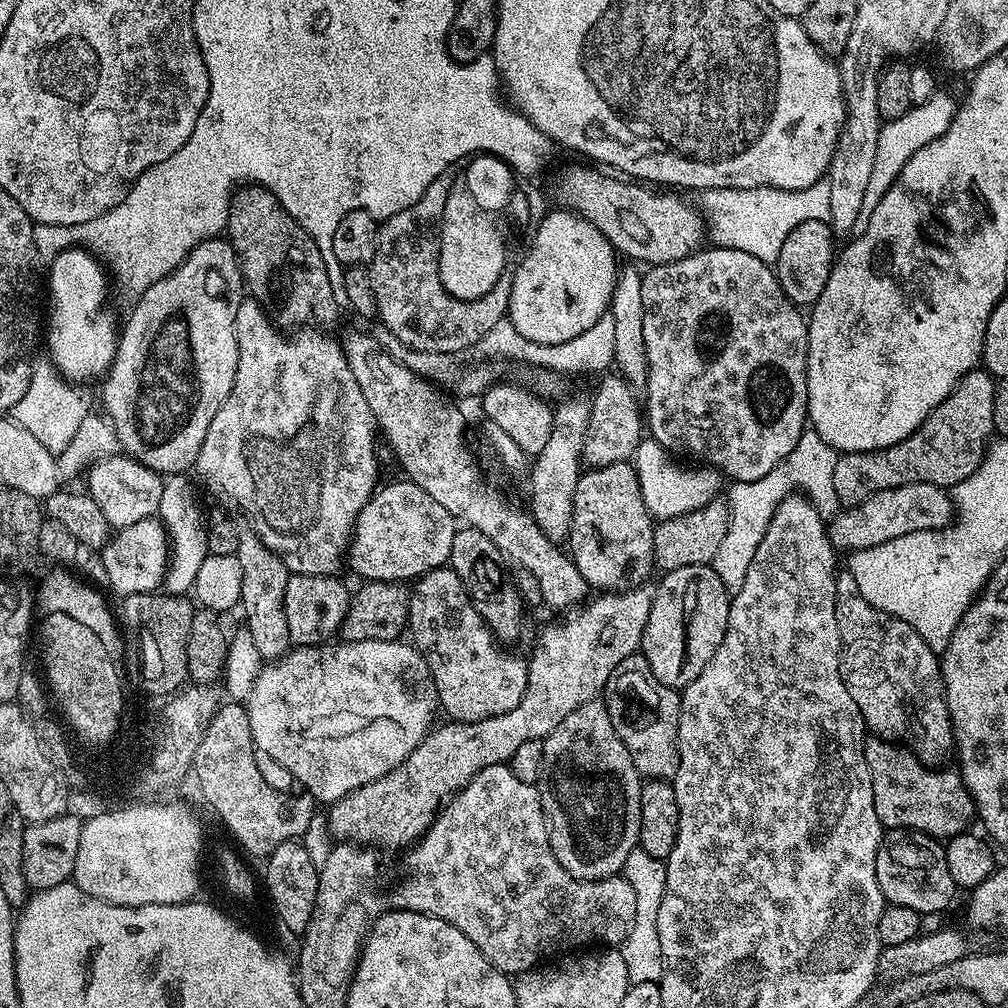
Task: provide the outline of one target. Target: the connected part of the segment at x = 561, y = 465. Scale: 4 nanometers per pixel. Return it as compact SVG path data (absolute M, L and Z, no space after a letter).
M564 400L555 405L552 429L546 446L531 461L532 505L530 511L534 522L557 542L567 541L574 518L574 490L582 471L582 446L586 440L586 426L590 418L590 404L585 400Z

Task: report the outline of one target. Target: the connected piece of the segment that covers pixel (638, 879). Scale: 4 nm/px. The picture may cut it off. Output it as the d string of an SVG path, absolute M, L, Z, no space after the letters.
M639 846L630 850L624 863L623 878L634 889L634 926L630 926L630 934L622 945L629 984L658 982L664 977L662 942L658 942L658 910L662 907L662 894L666 894L667 869L665 861L646 854Z

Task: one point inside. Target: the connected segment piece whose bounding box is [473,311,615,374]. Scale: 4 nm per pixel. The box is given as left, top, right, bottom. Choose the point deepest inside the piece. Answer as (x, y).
(592, 351)

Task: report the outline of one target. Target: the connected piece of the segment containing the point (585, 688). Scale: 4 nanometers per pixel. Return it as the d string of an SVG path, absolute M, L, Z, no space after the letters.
M648 586L627 588L624 592L600 592L587 602L565 611L564 620L546 625L528 660L526 694L522 702L514 706L514 710L482 722L444 722L440 729L437 727L429 731L415 752L411 752L397 768L390 770L390 774L382 774L382 778L366 782L366 786L358 786L358 790L348 793L329 807L331 835L338 840L348 839L365 846L385 844L395 850L419 841L445 801L469 784L482 770L486 770L486 766L508 764L524 742L530 742L531 739L543 741L545 736L552 733L554 726L558 726L558 722L570 714L570 710L578 710L582 702L590 702L603 693L610 674L614 674L614 666L618 666L622 658L637 655L642 634L646 630L646 618L650 618L652 593L653 589Z

